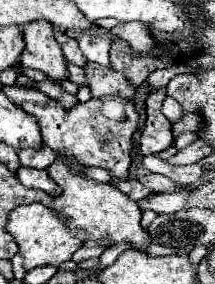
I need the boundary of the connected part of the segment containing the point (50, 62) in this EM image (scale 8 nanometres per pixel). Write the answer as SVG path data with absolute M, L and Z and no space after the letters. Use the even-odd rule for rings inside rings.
M34 20L24 24L24 40L26 46L20 54L20 64L28 68L36 68L56 80L64 80L66 60L62 56L60 44L54 38L54 24L46 20Z

